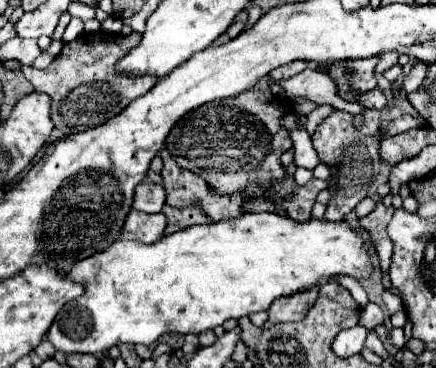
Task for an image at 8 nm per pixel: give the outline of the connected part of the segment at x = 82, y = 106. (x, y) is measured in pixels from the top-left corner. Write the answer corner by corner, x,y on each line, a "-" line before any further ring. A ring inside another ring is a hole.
103,31
83,33
75,41
63,45
61,53
53,59
53,63
47,69
21,67
21,71
27,77
27,81
31,81
35,91
47,93
53,99
51,119
55,127
65,135
73,135
103,125
119,111
123,111
133,99
147,93
149,85
157,83
155,77
123,77
113,73
115,61
125,57
127,51
139,43
139,39
141,35
137,33
131,33
129,37
111,35

